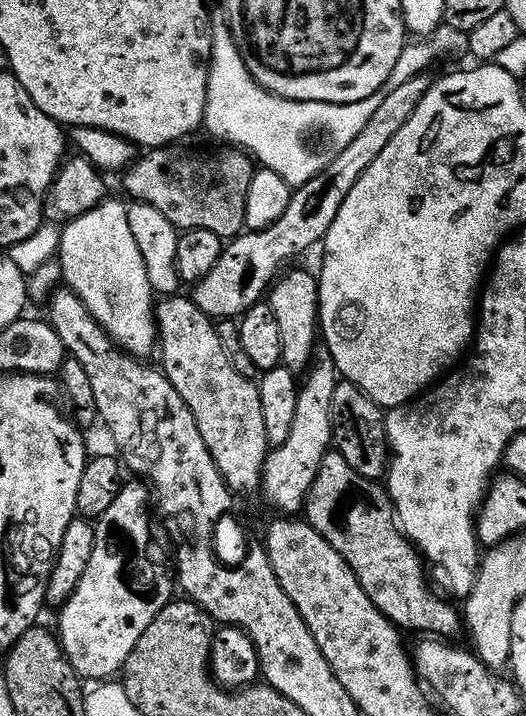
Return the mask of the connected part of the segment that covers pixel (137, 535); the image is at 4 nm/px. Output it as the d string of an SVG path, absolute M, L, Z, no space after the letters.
M139 479L121 483L110 510L98 518L101 528L92 529L94 546L78 586L58 608L60 647L68 655L72 669L82 678L89 676L92 682L107 681L123 669L134 642L142 638L142 630L154 622L154 614L166 603L166 596L152 592L156 576L148 572L148 539L152 536L144 505L148 496L150 500L149 485Z

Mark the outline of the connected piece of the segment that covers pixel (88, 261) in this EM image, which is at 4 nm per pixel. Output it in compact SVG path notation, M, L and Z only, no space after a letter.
M105 198L95 204L86 214L78 214L78 218L68 221L59 229L58 272L63 283L71 288L72 293L86 306L86 310L103 326L105 332L124 349L137 357L148 358L153 355L158 344L158 329L154 315L154 291L147 280L146 266L142 254L135 245L134 236L130 234L127 222L125 201Z

